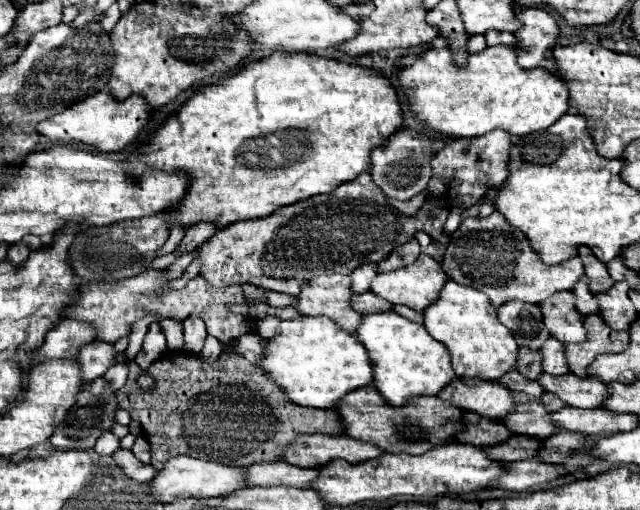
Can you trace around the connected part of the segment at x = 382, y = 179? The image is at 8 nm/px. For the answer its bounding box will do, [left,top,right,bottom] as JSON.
[370,130,432,200]

